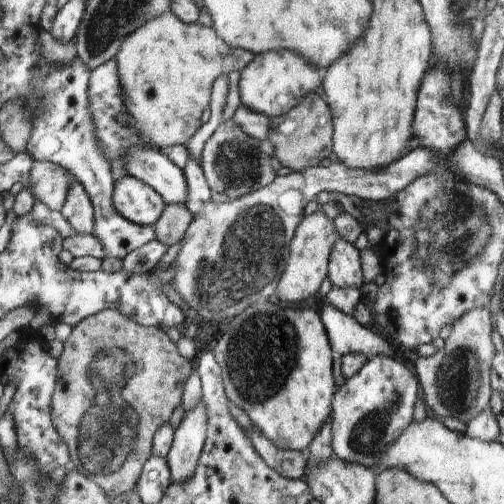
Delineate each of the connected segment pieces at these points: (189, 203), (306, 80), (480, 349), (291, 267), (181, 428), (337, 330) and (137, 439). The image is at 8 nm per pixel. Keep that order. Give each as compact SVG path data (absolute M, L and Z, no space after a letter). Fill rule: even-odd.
M194 157L187 160L183 168L188 194L185 202L186 208L195 215L211 198L211 190L206 182L200 161Z
M269 50L255 57L240 71L239 94L241 104L269 118L283 116L296 106L301 98L323 84L324 70L306 62L289 50Z
M488 308L469 310L452 325L443 348L433 356L417 359L414 374L423 390L423 402L438 418L458 418L460 422L467 423L489 405L493 393L489 372L496 354L490 338L492 323Z
M312 206L296 227L289 244L287 265L276 287L274 298L280 298L284 302L304 302L306 298L314 296L327 276L329 256L335 242L340 238L333 220L323 213L322 208Z
M202 400L188 411L175 428L173 441L165 456L172 483L192 478L207 433L207 414Z
M330 303L319 312L334 354L362 353L394 358L399 349L379 332L362 326L352 315L345 315Z
M104 309L98 314L86 317L76 324L76 326L72 327L70 336L63 342L63 352L57 360L57 369L57 383L51 400L51 419L58 434L68 447L71 467L75 468L81 475L88 477L91 481L98 484L105 495L108 496L110 502L121 494L132 493L136 490L139 478L143 472L143 466L146 464L148 458L150 458L150 455L152 455L151 450L156 431L164 423L169 422L171 414L181 404L183 388L186 379L191 375L192 371L190 361L180 356L177 345L171 341L166 331L163 331L161 327L145 327L126 318L119 310Z

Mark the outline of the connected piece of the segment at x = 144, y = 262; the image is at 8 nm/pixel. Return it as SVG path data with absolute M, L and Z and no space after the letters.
M154 239L148 244L135 248L129 252L122 261L122 270L135 275L146 275L159 263L168 247Z

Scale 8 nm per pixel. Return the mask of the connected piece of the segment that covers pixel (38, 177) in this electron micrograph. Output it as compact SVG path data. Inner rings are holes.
M34 161L29 172L29 191L36 201L50 210L61 211L72 174L63 166L48 161Z

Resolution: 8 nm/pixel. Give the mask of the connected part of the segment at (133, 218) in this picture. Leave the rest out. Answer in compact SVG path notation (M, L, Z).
M128 174L115 182L113 205L127 221L140 226L154 226L166 206L148 183Z

